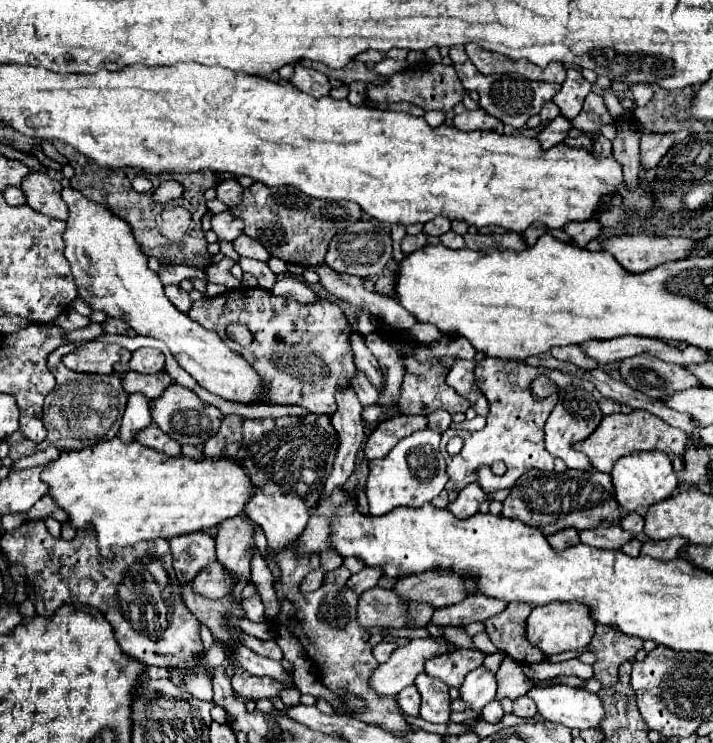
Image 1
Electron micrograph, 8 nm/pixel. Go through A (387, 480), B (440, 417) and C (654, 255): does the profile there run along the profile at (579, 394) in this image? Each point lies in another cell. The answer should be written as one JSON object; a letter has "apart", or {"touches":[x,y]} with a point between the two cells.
{"A":"apart","B":"apart","C":"apart"}

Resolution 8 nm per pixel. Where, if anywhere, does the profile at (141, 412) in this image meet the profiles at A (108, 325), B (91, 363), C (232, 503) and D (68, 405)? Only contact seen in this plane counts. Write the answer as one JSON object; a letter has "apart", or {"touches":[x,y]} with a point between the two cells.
{"A":"apart","B":"apart","C":{"touches":[125,441]},"D":{"touches":[122,415]}}

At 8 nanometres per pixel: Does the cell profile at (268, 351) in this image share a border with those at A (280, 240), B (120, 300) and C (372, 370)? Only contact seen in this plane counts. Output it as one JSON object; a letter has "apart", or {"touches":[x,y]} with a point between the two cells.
{"A":"apart","B":{"touches":[239,353]},"C":{"touches":[352,350]}}

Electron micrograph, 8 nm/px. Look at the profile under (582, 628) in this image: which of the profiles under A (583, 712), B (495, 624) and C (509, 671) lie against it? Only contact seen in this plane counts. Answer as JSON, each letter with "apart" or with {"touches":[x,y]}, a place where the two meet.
{"A":"apart","B":{"touches":[526,637]},"C":"apart"}

